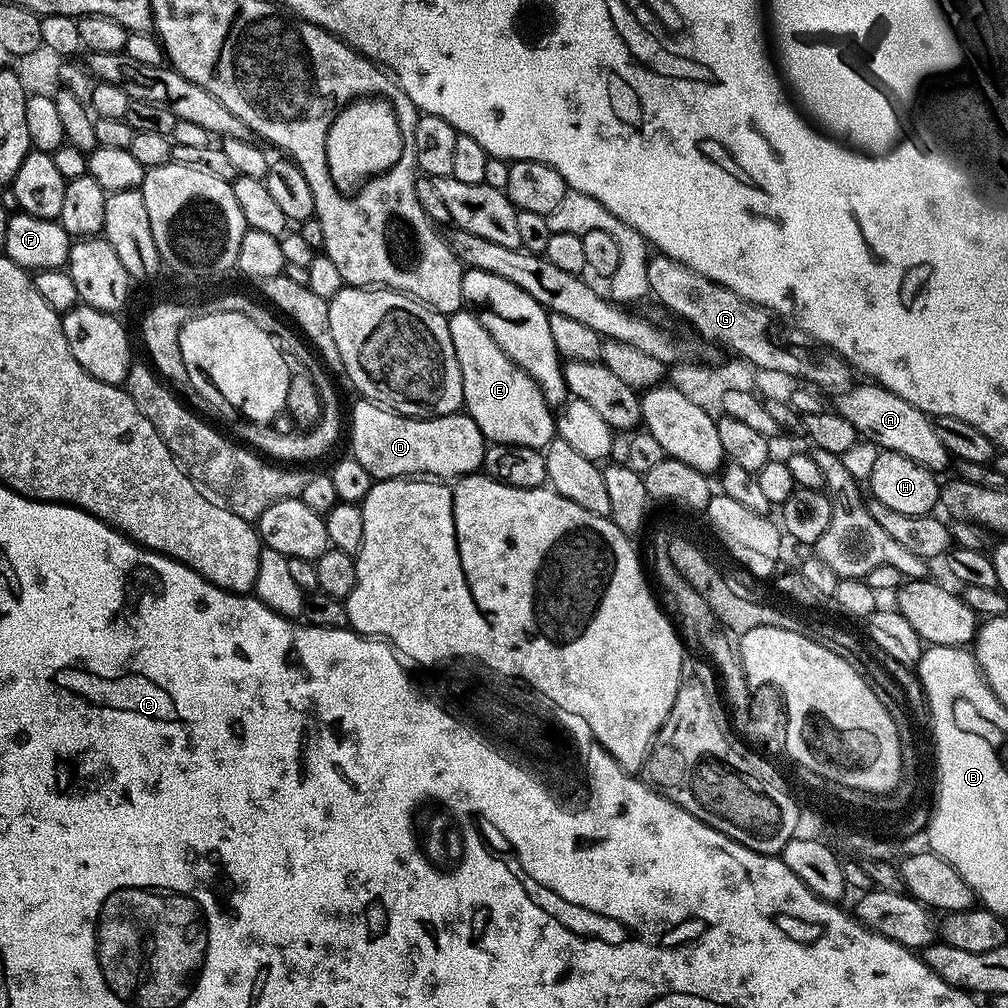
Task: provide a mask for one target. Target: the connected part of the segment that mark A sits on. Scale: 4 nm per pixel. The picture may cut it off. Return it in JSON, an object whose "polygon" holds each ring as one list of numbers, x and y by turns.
{"polygon":[[862,382,864,384,853,385,847,392,841,392,835,397,835,411,843,415,854,426,854,430,861,437,864,436,872,444,877,444,877,449,886,452,897,452,922,466,931,468,933,472,940,474,950,457,946,446,934,434,934,426,927,412,918,410,906,402,906,398,898,398,890,390,874,382]]}

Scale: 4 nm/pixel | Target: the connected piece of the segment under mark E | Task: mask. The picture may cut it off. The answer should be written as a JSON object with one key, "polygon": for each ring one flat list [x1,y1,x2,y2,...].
{"polygon":[[461,310,451,313,448,316,448,325,450,342,454,342,454,354,462,370,466,415,475,422,478,430,482,430,485,441,510,446,530,446,541,450,547,448,549,442,557,435,556,416,546,402,546,398,542,398,542,390,538,390,534,381,500,349,498,342,494,342,494,338,490,338,482,322,478,322,478,318,471,311]]}

